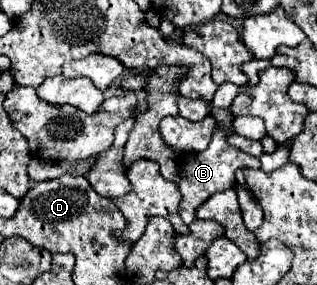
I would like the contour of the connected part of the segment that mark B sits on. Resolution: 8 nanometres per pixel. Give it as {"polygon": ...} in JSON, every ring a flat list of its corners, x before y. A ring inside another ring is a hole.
{"polygon":[[213,108,211,112,217,120,217,128,213,132,213,138,209,142,209,146,203,152,183,152,179,156,179,180,177,186,181,190,181,204,179,204,179,216,185,224,191,224,195,220,195,208,199,204,203,204,209,196,213,196,215,192,223,192,227,188,235,188,237,180,235,180,235,170,243,168,243,166,251,166,251,168,259,168,259,160,241,152,239,148,231,146,227,142,227,138,231,134,235,134,233,130,233,116,221,108]]}

